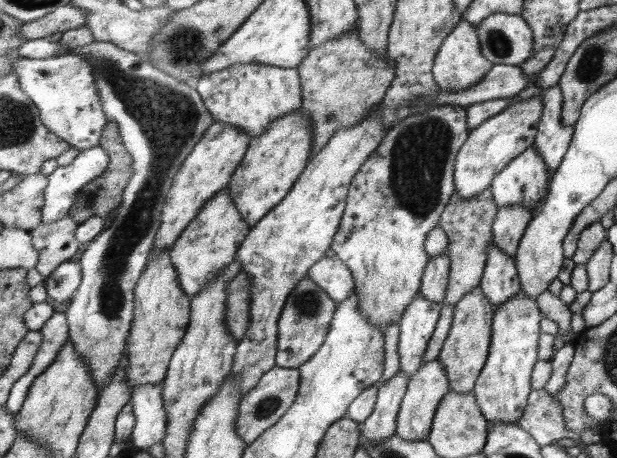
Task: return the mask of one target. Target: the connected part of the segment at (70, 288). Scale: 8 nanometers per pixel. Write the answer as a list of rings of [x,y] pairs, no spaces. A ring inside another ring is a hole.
[[[67,261],[48,278],[47,285],[51,297],[59,303],[71,302],[84,281],[84,270],[80,261]]]

